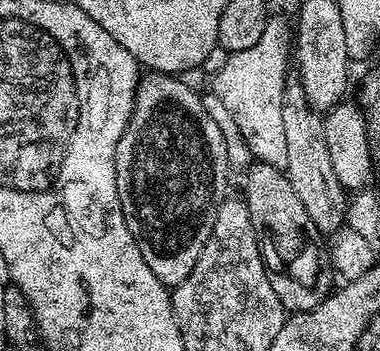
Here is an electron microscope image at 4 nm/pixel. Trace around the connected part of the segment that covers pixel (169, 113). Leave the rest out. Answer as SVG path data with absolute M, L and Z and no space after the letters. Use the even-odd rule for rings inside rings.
M147 73L139 80L139 88L135 91L135 108L131 114L129 125L125 133L121 133L121 141L117 141L115 150L115 176L117 177L117 193L121 201L121 209L125 221L129 225L129 233L137 241L141 249L141 257L145 257L145 265L157 273L157 277L168 289L173 289L185 277L193 273L193 265L197 265L197 257L201 257L201 249L205 249L205 241L209 241L209 233L213 233L213 221L217 221L217 209L221 209L223 200L228 198L227 191L227 171L229 164L227 162L227 150L225 149L225 137L221 137L221 129L217 129L213 117L205 113L205 105L202 98L189 85L183 83L182 78L165 75L162 73Z

